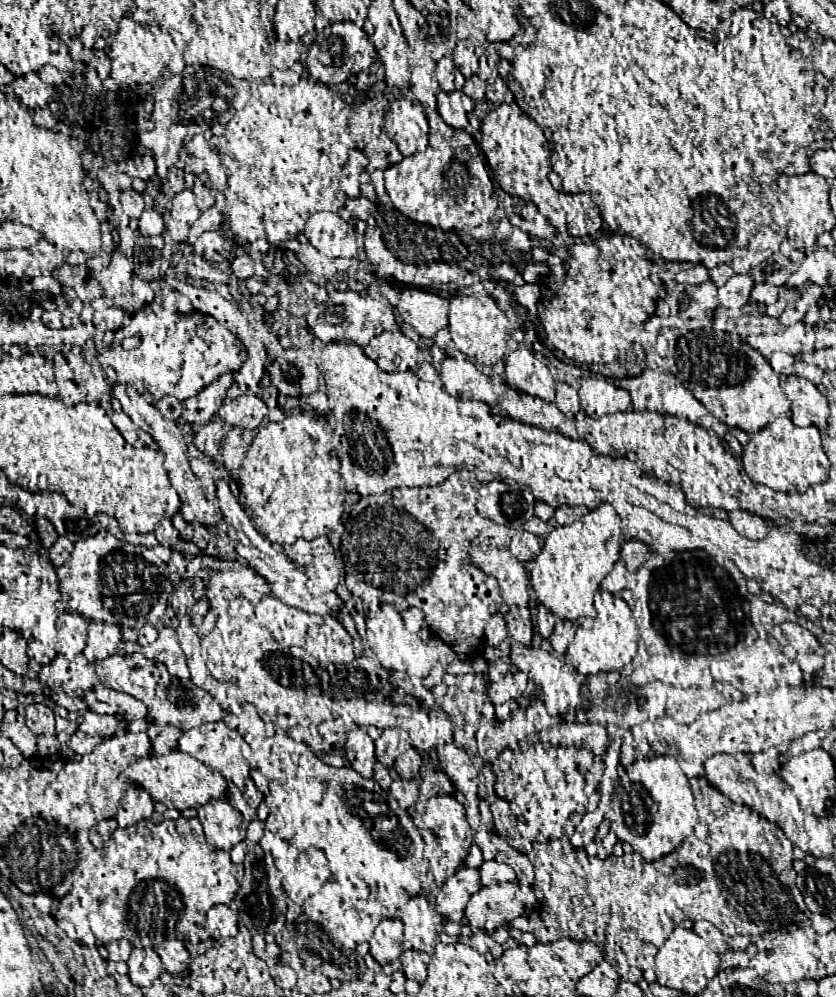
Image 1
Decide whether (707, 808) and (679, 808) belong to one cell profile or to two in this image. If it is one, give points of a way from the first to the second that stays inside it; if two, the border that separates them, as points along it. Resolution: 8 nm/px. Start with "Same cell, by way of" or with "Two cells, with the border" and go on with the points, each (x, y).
Two cells, with the border (658, 859), (675, 851), (687, 837), (694, 833), (694, 826), (698, 823), (697, 811)

